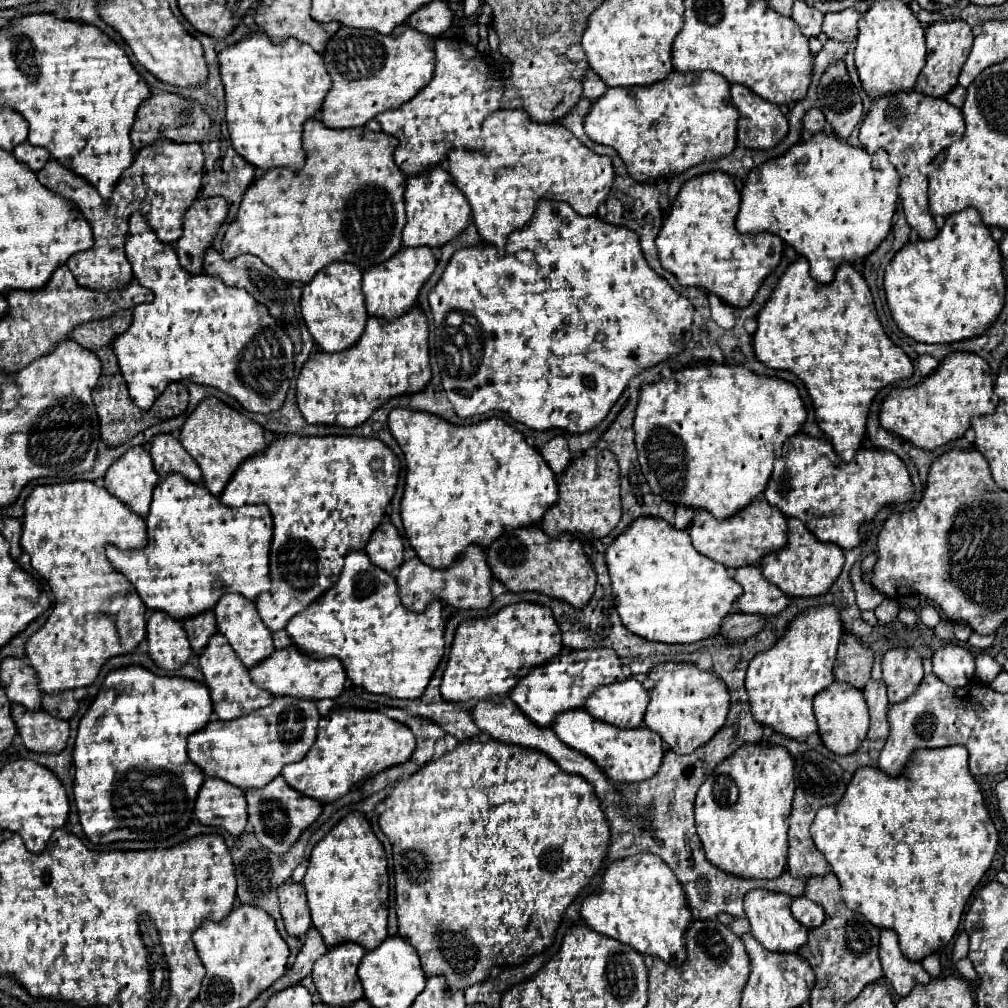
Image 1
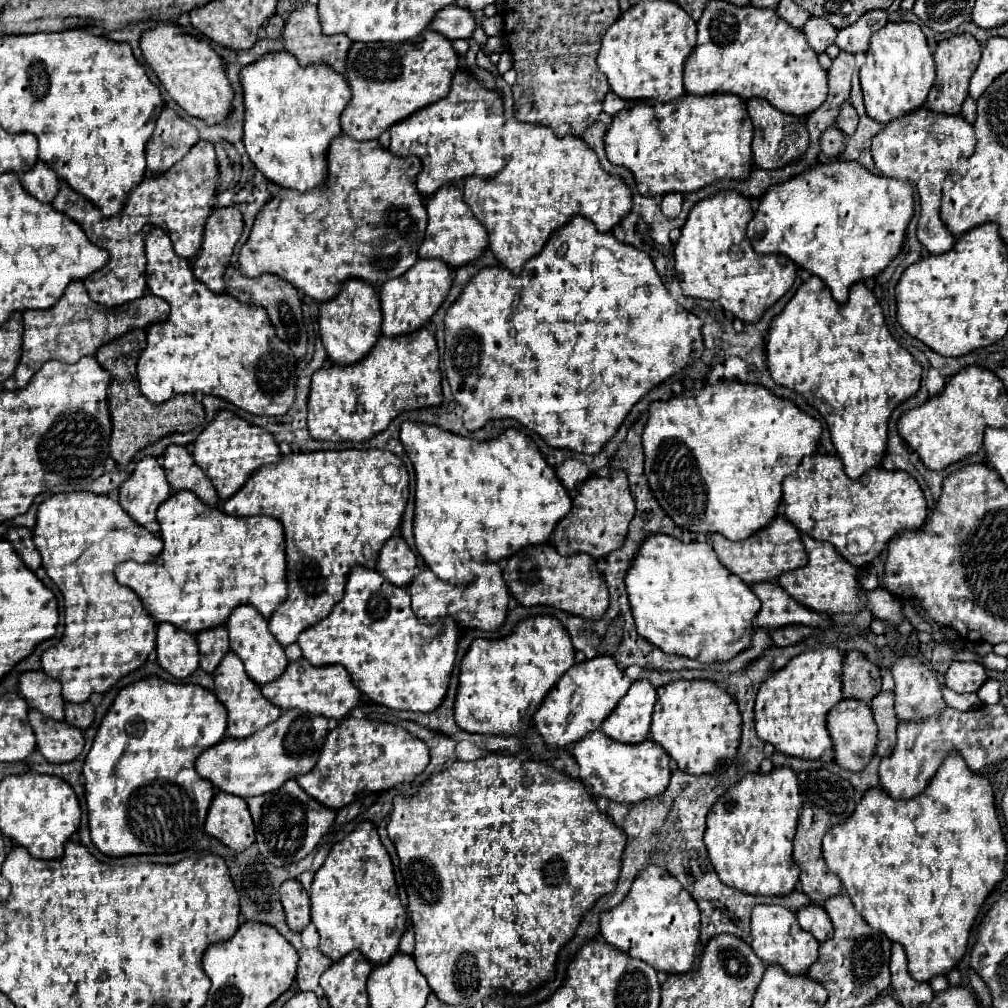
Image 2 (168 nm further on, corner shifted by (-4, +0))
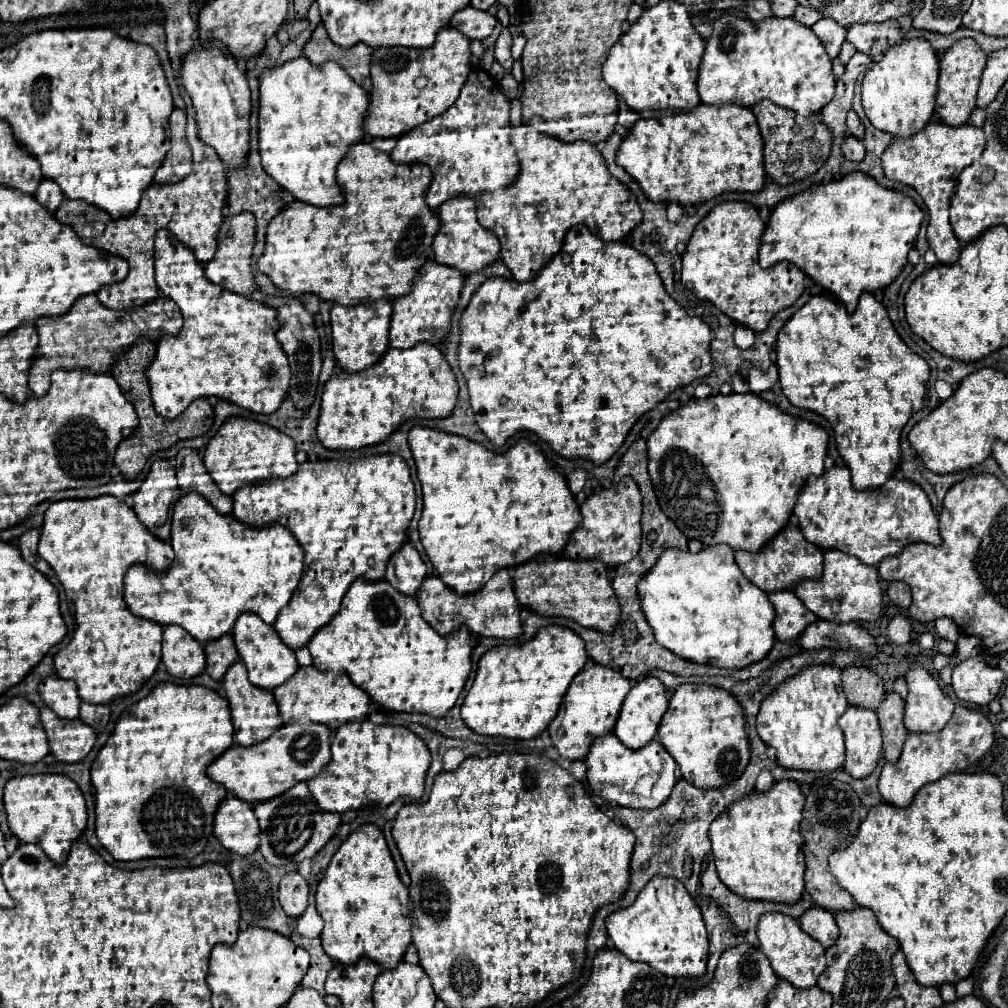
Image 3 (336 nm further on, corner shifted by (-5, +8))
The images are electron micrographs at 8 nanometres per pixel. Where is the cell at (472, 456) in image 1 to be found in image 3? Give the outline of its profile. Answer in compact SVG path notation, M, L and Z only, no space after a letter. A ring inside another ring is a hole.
M417 425L409 431L409 447L423 487L423 513L419 519L421 543L439 577L457 593L481 589L495 569L521 565L539 553L559 555L569 533L581 523L581 511L567 479L557 473L541 449L529 439L519 439L517 445L505 453L495 453L467 437Z

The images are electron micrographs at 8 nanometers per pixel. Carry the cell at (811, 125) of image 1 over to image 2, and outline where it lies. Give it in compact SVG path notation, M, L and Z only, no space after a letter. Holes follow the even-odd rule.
M836 127L828 129L828 133L824 133L824 137L820 139L822 153L826 157L830 157L830 159L838 157L842 153L842 149L844 149L844 139L846 137L844 137L844 133L840 133L840 129L836 129Z

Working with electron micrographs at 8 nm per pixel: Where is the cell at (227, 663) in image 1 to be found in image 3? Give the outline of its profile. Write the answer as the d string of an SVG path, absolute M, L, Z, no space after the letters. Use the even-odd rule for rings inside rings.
M235 661L225 677L223 677L223 687L225 687L225 695L231 707L231 717L233 717L233 727L235 727L235 743L237 745L255 745L259 741L265 741L267 737L271 737L271 733L275 729L279 729L283 725L281 721L281 713L277 709L277 703L273 699L273 693L267 689L257 689L255 685L251 685L247 681L247 673L245 673L245 665L241 665L241 661Z

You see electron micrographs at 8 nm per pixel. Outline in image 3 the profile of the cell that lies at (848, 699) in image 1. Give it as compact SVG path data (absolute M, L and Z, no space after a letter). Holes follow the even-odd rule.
M851 705L839 717L839 727L843 729L847 749L843 769L855 779L871 775L881 755L881 731L875 711Z

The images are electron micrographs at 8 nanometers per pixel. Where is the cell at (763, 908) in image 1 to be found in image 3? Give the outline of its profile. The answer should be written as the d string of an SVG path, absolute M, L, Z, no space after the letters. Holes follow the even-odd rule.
M765 913L761 915L761 921L757 925L757 937L759 937L761 951L767 955L773 971L779 977L787 979L789 983L801 989L807 989L817 983L817 977L825 969L825 949L821 947L821 943L813 941L813 937L801 931L797 919L785 913Z

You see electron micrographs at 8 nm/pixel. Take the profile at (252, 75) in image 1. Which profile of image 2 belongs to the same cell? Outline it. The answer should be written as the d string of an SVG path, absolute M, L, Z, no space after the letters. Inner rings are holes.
M288 51L268 53L242 69L244 87L244 145L258 171L272 183L308 191L322 187L328 177L326 153L334 137L342 133L340 115L352 99L344 75L316 63L300 67Z

